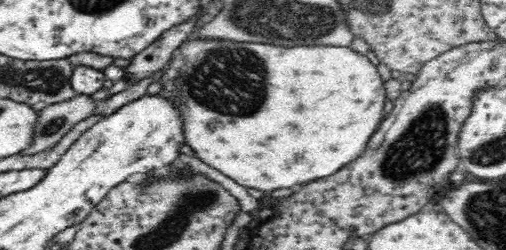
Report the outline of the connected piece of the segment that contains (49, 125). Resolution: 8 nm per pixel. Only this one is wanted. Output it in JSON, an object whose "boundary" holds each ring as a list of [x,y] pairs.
{"boundary":[[[76,94],[68,101],[49,105],[45,110],[39,111],[32,129],[32,144],[16,154],[34,155],[53,148],[78,121],[86,119],[94,111],[96,100],[97,98],[93,101],[90,96]]]}

